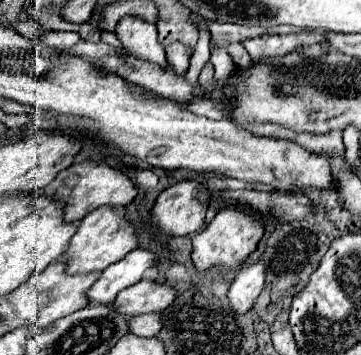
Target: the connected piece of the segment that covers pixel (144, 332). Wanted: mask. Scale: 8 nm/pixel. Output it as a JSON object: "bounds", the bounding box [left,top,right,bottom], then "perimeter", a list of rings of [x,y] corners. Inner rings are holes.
{"bounds":[128,314,162,338],"perimeter":[[[142,314],[142,316],[134,316],[128,320],[128,330],[134,336],[142,336],[142,338],[152,338],[160,332],[162,324],[160,324],[160,314]]]}

